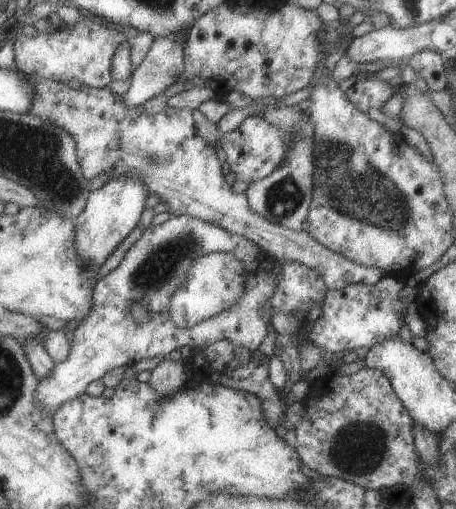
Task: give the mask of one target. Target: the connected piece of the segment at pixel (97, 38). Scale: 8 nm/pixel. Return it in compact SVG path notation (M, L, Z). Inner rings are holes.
M89 17L66 30L56 30L54 34L41 33L37 37L19 33L16 38L16 63L24 74L32 73L68 83L75 79L90 87L102 88L113 81L113 58L122 41L132 42L133 33L121 33L93 22Z

